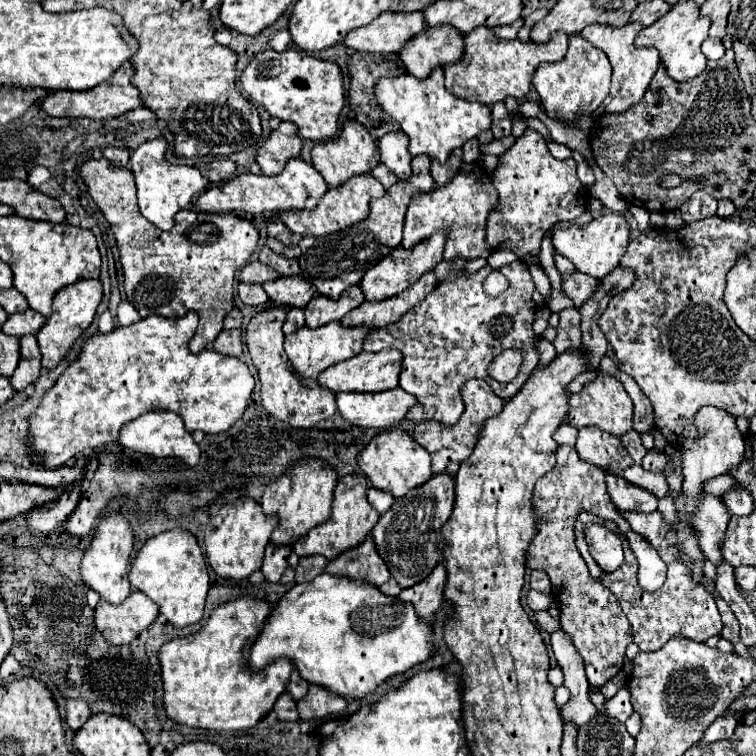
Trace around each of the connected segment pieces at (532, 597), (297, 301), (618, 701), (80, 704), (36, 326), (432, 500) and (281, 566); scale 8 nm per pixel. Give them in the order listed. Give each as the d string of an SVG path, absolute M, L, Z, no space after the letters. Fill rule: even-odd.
M530 590L528 596L526 596L526 602L528 602L528 606L530 606L532 610L546 610L548 604L550 604L550 598L548 598L548 594L544 594L544 592Z
M280 276L276 280L266 282L264 290L274 304L292 308L304 308L316 292L312 288L312 282L302 276Z
M624 686L614 698L604 702L604 710L614 716L614 718L622 718L622 716L630 716L632 714L632 704L630 704L630 692L628 686Z
M68 700L66 706L66 722L72 730L78 730L84 726L84 722L92 716L88 704L84 700Z
M26 308L24 312L10 314L6 322L2 324L2 332L10 336L24 336L24 334L36 334L44 326L44 316L40 312L34 312L32 308Z
M442 472L432 476L416 490L406 492L402 498L396 498L392 508L382 514L378 524L374 526L372 536L376 540L376 548L382 560L388 564L392 578L402 588L410 588L424 580L432 572L432 568L442 560L442 552L438 550L442 542L442 526L452 514L454 500L454 476Z
M268 544L266 556L264 556L264 562L262 562L262 568L260 568L268 582L278 582L280 580L282 572L288 566L288 554L290 552L292 552L290 546L274 546L274 544Z

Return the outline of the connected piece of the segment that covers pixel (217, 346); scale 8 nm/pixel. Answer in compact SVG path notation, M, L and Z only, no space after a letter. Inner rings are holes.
M222 330L214 340L214 350L226 356L240 356L242 354L240 330Z

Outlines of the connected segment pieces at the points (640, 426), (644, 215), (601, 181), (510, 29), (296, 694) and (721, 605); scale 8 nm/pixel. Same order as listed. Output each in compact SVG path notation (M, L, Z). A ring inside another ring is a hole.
M622 370L614 372L614 376L620 378L620 382L624 384L628 396L632 398L634 402L634 430L644 434L644 432L650 432L654 428L654 412L652 412L652 404L650 400L644 396L644 392L638 388L638 384L628 376L624 374Z
M630 206L630 212L632 212L632 216L634 216L636 222L638 222L636 232L638 232L638 234L640 234L640 232L646 232L646 230L650 228L650 214L648 214L646 210L642 210L642 208L636 208L636 206Z
M592 160L592 170L594 170L594 176L596 176L596 184L590 188L590 194L594 198L598 198L608 210L612 212L626 212L628 210L628 204L624 202L624 198L616 192L616 186L596 168L594 160Z
M518 18L518 20L516 20L516 22L512 22L512 24L506 24L506 26L496 26L496 28L492 28L492 32L494 32L498 38L512 40L512 38L516 38L516 32L520 30L520 26L522 26L522 20Z
M294 670L292 676L290 676L290 682L288 682L288 688L286 690L292 694L294 700L300 700L306 694L306 690L308 690L308 682L302 680L302 676Z
M716 596L715 599L723 622L721 637L733 644L735 652L739 656L754 660L749 654L747 647L741 642L739 635L740 626L730 607L721 596Z

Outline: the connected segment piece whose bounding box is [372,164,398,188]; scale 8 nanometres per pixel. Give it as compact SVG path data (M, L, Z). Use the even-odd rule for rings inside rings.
M378 164L378 166L372 170L372 176L374 176L384 188L390 188L390 186L396 184L396 180L398 180L398 178L396 178L384 164Z

